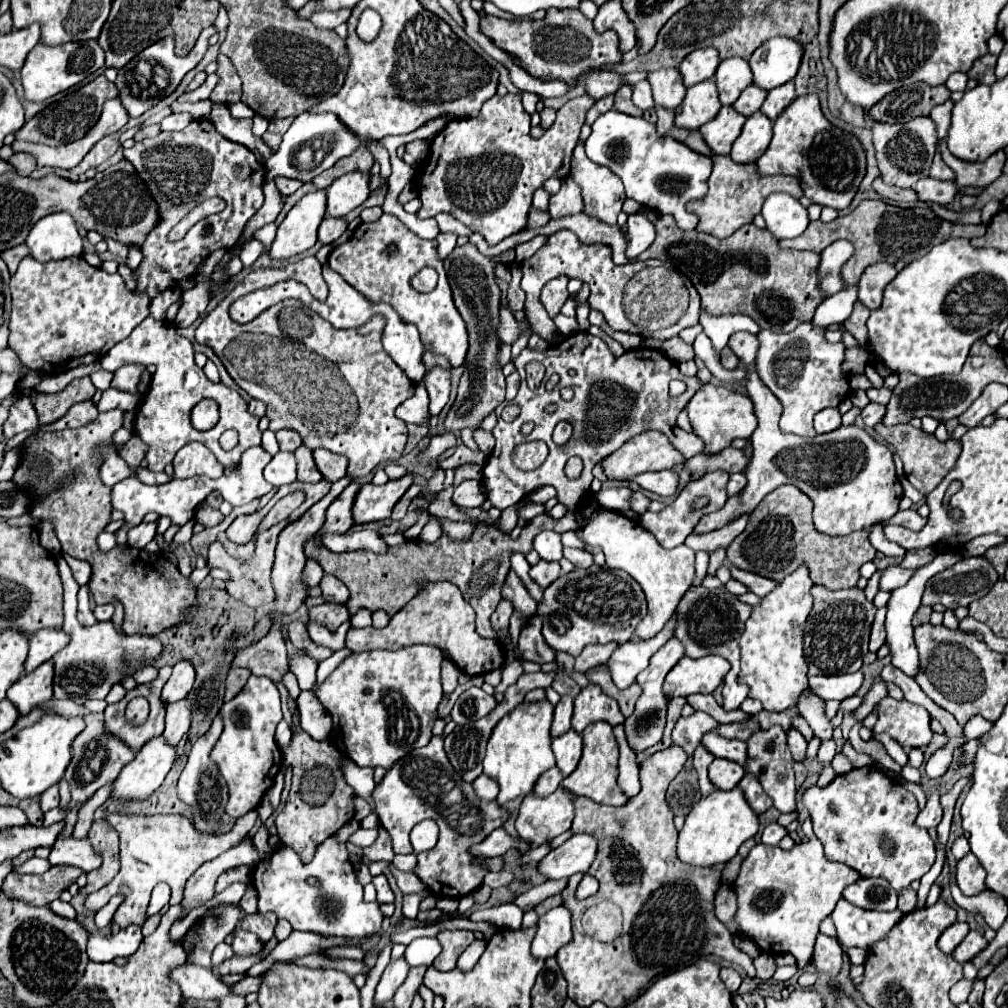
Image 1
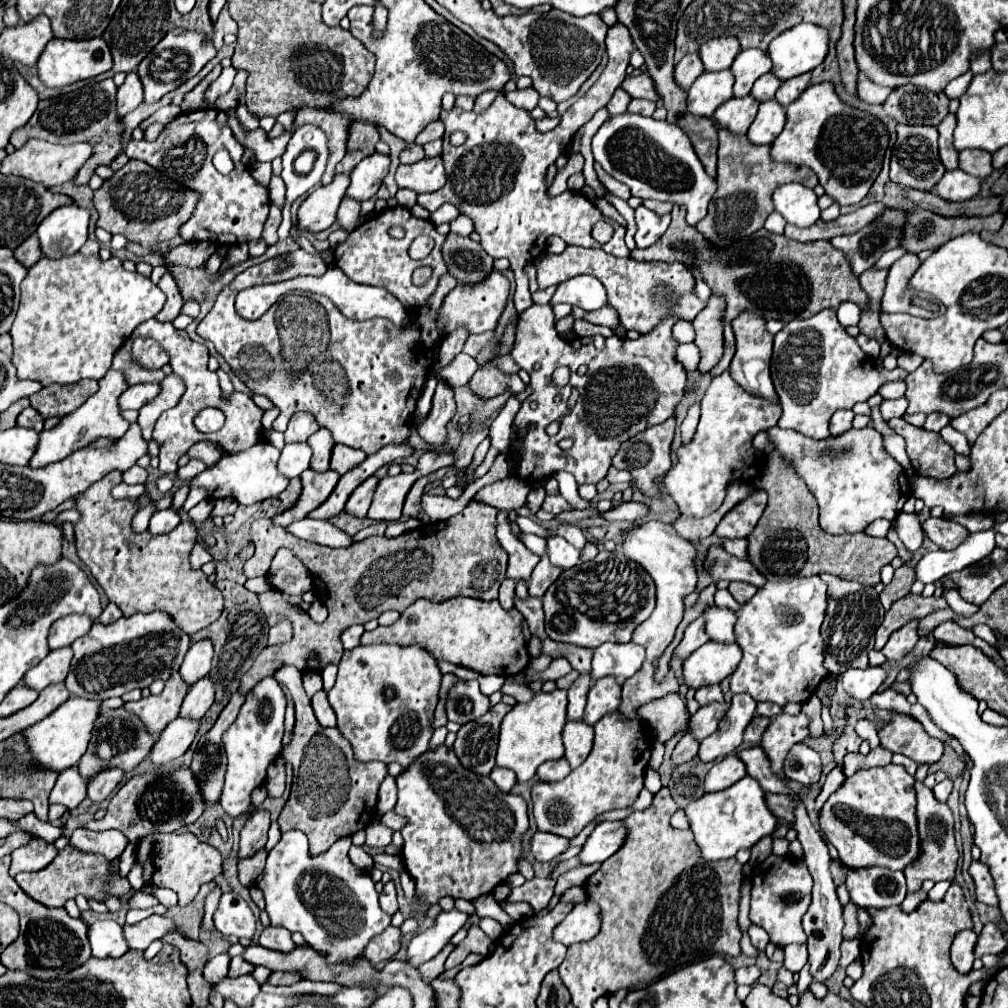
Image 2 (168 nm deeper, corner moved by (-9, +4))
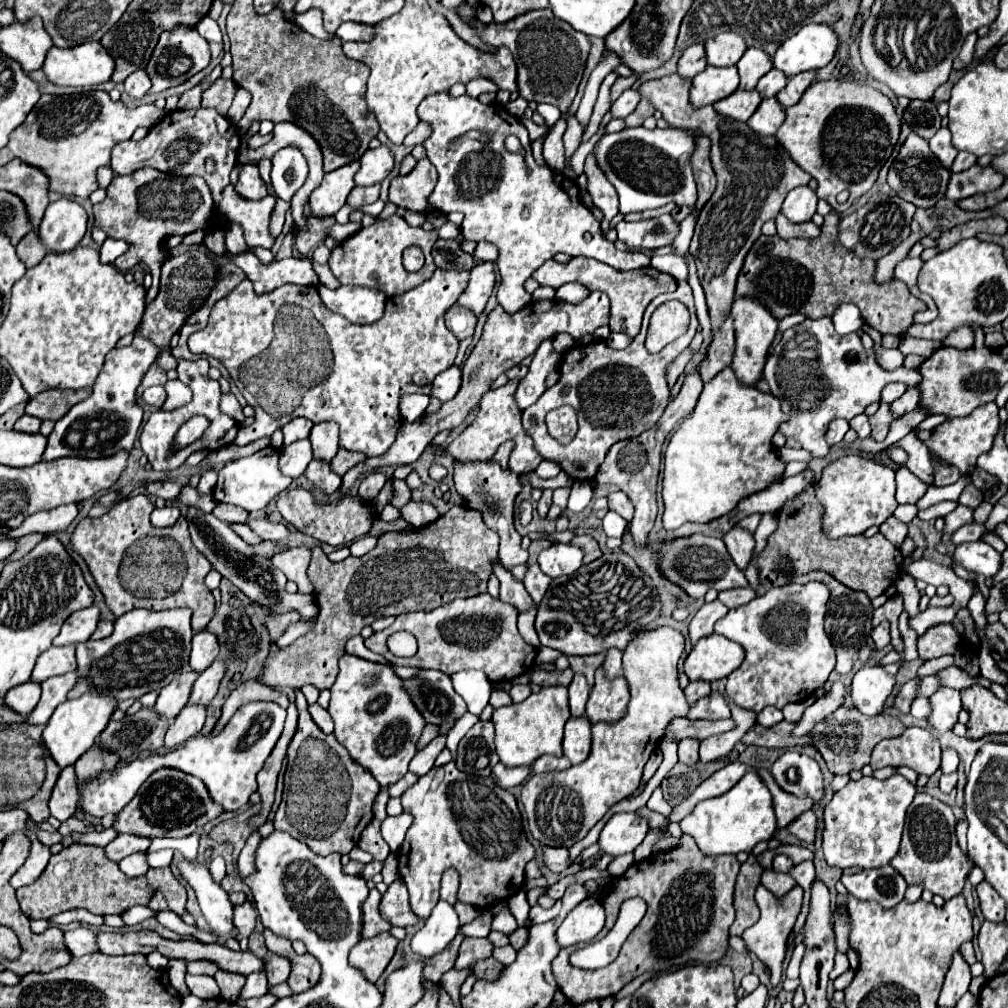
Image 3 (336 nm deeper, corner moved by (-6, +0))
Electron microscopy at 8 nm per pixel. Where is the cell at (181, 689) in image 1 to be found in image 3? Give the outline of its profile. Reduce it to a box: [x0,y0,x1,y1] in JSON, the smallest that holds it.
[190,631,218,673]

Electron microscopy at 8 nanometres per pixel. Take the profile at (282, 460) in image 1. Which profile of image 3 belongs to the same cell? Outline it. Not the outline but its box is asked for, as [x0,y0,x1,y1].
[280,439,312,479]

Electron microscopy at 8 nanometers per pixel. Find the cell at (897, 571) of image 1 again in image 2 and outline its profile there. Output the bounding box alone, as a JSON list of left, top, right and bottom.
[917,531,995,583]

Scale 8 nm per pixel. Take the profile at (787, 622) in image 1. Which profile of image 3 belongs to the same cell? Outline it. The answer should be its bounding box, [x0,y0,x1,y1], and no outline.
[714,581,836,713]

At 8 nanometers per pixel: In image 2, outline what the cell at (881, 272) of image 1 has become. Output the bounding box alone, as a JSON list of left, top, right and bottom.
[881,253,939,317]

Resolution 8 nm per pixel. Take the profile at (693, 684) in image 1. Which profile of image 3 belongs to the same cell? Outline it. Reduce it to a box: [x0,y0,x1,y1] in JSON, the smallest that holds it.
[684,633,744,681]

